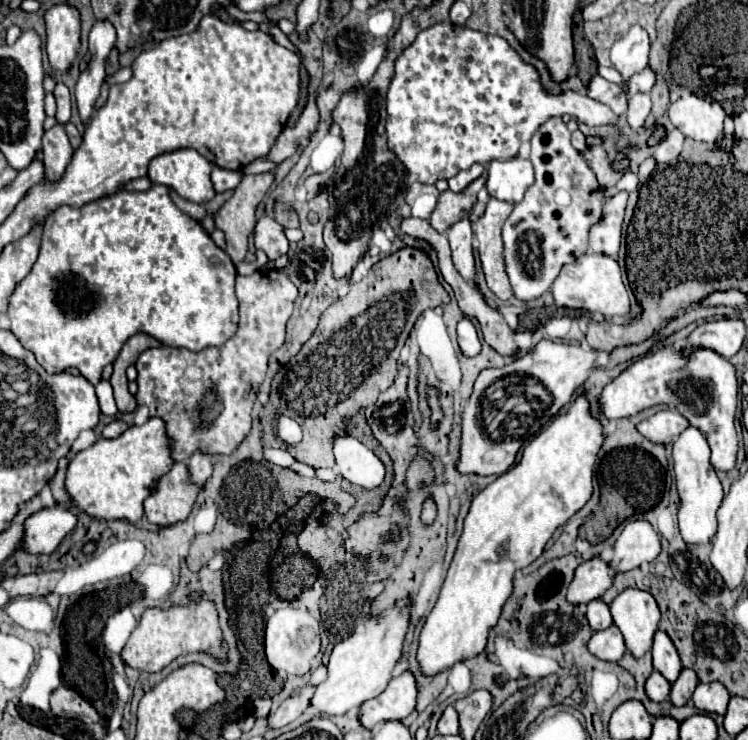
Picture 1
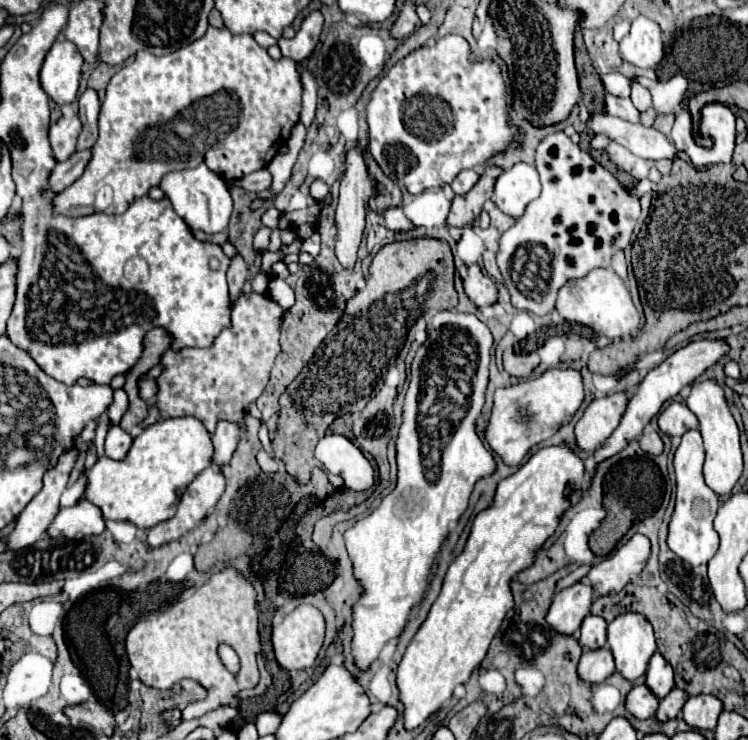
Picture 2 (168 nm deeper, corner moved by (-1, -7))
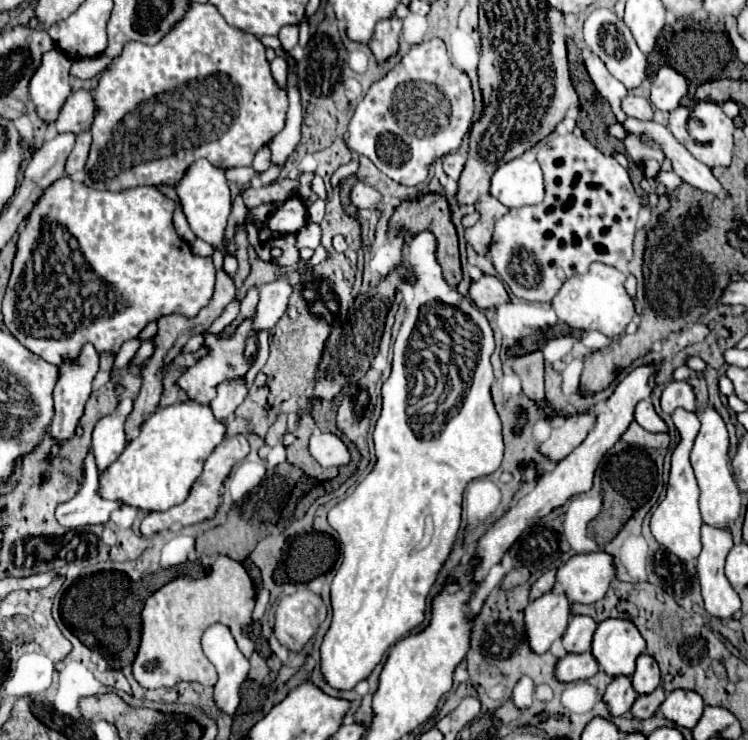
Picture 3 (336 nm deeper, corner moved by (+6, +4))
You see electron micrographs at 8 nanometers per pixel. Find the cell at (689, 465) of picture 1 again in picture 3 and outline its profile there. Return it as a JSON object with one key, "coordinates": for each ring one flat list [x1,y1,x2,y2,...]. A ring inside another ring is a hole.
{"coordinates":[[676,408,672,414,672,420,680,432,680,444,672,454,672,468,670,468,670,480,668,480,668,488,666,488,666,498,658,504,656,512,650,518,650,530,654,534,654,538,672,554,676,554,680,560,694,560,700,554,700,526,702,526,702,516,700,516,700,508,698,508,698,498,700,498,700,490,690,466,690,450,694,444,694,438,700,430,700,420,694,412,688,412,684,408]]}

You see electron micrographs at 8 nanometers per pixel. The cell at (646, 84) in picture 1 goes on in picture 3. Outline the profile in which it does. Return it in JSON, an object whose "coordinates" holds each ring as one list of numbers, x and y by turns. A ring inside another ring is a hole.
{"coordinates":[[590,54,590,56,584,58,584,66,586,66,586,70,588,70,588,74,590,74,596,90,600,92,600,96,604,96,604,98,610,102,612,112,614,112,614,116,616,116,616,122,624,124,626,114,624,114,624,110,622,110,622,106,620,106,620,104,622,104,622,98,628,94,628,90,624,88,624,84,618,82,618,80,604,68,604,62,602,62,598,56,594,56,594,54]]}

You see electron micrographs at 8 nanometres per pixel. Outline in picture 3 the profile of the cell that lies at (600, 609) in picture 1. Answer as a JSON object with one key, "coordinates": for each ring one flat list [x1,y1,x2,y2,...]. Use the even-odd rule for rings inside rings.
{"coordinates":[[572,616,570,624,566,628,566,634,562,636,562,644,564,644,566,652,570,652,570,654,588,652,594,630,596,630,596,622,590,616]]}

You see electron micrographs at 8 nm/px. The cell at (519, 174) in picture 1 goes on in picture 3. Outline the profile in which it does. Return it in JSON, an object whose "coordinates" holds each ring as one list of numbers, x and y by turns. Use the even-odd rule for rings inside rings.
{"coordinates":[[532,152,502,164,492,176,490,194,508,208,532,206,544,200,544,178]]}

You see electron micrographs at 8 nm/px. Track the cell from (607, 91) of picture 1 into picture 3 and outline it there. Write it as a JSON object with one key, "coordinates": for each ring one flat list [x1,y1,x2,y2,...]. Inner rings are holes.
{"coordinates":[[638,96,624,98,624,112,632,118,638,118,638,120,652,120,654,118,652,104,646,98,638,98]]}

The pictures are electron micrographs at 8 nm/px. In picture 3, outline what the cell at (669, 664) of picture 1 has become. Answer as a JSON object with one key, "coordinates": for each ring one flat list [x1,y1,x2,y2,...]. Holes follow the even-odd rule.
{"coordinates":[[642,654,636,660,636,672,632,674,632,686,636,694,650,694,660,686,660,670,652,656]]}

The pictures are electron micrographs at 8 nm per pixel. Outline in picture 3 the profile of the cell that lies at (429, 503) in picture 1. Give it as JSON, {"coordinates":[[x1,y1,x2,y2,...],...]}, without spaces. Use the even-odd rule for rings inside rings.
{"coordinates":[[422,230,418,232,408,248,406,248,406,264,412,272,412,288,414,288,414,300,412,304,406,306,406,316,404,316,404,322,400,326,400,332,398,332,398,338,394,342,394,356,392,356,392,372,388,376,388,380,382,384,382,414,374,426,374,432,372,432,372,438,374,438,374,452,376,452,376,464,374,464,374,470,356,486,356,490,340,500,330,512,328,512,328,522,330,526,338,532,340,536,340,542,342,542,342,548,344,548,344,560,334,576,334,582,332,582,332,624,322,640,322,646,320,646,320,672,322,672,322,678,336,690,352,690,356,688,356,684,364,678,370,676,370,672,374,670,374,666,382,660,382,656,388,652,388,648,398,642,402,636,406,636,406,632,418,628,422,622,424,622,424,614,426,614,426,598,438,578,438,572,442,570,444,562,448,560,450,552,452,552,452,546,456,542,456,534,460,530,460,504,462,504,462,492,466,488,466,484,470,480,476,480,476,478,482,478,482,476,490,476,492,472,498,470,500,462,502,462,502,456,504,456,504,442,502,442,502,422,500,422,500,416,494,408,494,400,490,396,490,384,494,380,494,372,492,372,492,364,490,364,490,356,494,352,494,334,492,334,492,328,486,320,486,316,472,304,470,298,462,296,456,288,452,288,444,274,442,274,442,268,436,260,436,236,430,232,430,230],[444,370,446,376,442,374],[432,372,432,374,430,374],[432,376,436,378,436,382,432,384],[446,400,446,402,444,402]]}

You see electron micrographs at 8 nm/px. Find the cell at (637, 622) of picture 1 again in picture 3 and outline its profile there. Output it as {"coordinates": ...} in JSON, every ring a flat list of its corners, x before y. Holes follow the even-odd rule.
{"coordinates":[[608,618,598,624,592,638,592,656,598,666,612,678,632,676,636,658,644,652,646,642,630,620]]}

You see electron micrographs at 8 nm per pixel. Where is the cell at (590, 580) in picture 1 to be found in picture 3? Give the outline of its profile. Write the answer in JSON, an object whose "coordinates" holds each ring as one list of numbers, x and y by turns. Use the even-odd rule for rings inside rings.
{"coordinates":[[546,592,538,600,530,602,524,610,524,628,530,650,544,654,556,642,570,618,570,602,562,592]]}

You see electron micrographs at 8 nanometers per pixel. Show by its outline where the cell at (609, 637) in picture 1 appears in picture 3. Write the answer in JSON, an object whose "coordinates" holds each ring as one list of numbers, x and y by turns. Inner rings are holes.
{"coordinates":[[590,652,584,654,566,654,554,666,554,676,558,682,578,682,588,680,598,672,598,664]]}

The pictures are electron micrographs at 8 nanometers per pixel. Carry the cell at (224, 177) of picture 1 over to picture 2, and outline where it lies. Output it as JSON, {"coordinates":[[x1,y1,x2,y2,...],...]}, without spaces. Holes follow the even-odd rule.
{"coordinates":[[259,169,239,181,233,181,231,187,241,187,245,191,255,191,255,193,261,193,265,189,271,187,271,173,267,173,265,169]]}

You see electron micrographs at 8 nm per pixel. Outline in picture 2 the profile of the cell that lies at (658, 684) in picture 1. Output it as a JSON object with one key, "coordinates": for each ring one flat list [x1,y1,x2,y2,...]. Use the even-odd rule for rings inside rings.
{"coordinates":[[635,685,627,695,627,711,637,719,649,719,659,707,659,697,651,693,647,685]]}

